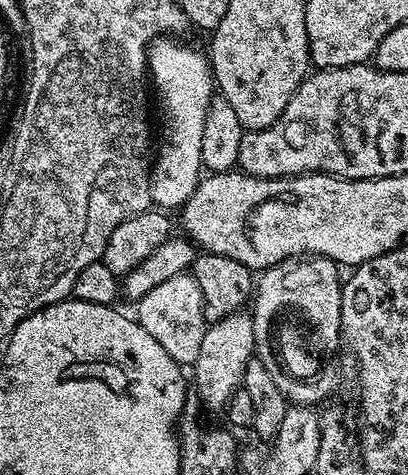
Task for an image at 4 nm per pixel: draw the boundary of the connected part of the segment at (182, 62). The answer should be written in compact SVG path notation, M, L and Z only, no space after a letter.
M161 36L156 39L155 42L151 43L148 47L148 73L150 75L151 85L160 93L160 102L164 105L164 127L159 127L158 134L164 137L164 143L159 143L158 149L154 154L154 161L152 164L152 187L150 188L150 196L152 197L152 206L159 208L165 212L175 211L177 208L182 208L186 200L190 200L190 196L194 192L196 185L200 183L202 177L202 128L206 128L206 112L210 108L214 97L214 79L212 77L212 66L208 62L207 53L203 49L195 50L192 46L187 46L186 43L180 42L184 40L177 40L172 36Z

